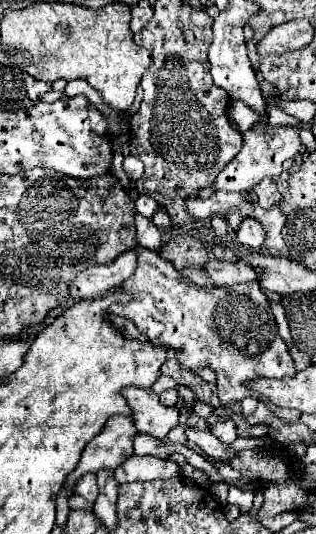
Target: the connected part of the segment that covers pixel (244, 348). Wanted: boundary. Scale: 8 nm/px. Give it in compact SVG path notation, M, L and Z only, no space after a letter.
M134 246L134 252L138 256L136 270L120 286L124 294L132 294L132 301L125 305L111 304L107 314L132 320L152 344L174 348L184 368L212 368L218 374L218 398L222 404L244 400L246 396L258 398L258 394L246 390L242 380L260 376L284 378L296 374L294 360L288 354L286 342L278 336L278 326L270 302L260 290L260 282L206 290L194 286L188 278L182 278L158 252L142 246Z

